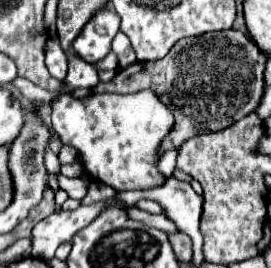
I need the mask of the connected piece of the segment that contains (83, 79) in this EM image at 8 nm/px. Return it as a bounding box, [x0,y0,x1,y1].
[64,54,100,92]

